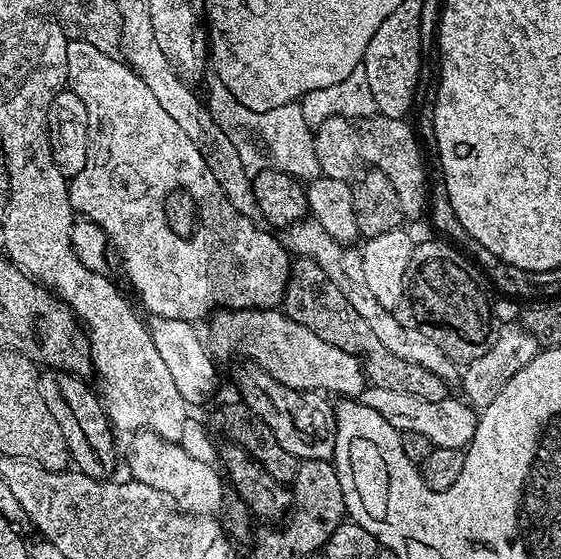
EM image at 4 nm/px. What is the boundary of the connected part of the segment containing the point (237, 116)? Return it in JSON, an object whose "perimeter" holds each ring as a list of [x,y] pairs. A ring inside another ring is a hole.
{"perimeter":[[[211,69],[205,72],[204,85],[208,91],[208,95],[204,97],[204,103],[212,119],[228,134],[238,135],[243,129],[256,133],[272,157],[271,164],[280,171],[301,181],[311,181],[320,177],[321,166],[318,165],[318,157],[314,150],[314,133],[311,124],[308,124],[305,119],[301,102],[288,102],[286,105],[266,111],[250,110],[237,99],[232,98],[230,89],[223,84],[218,73]]]}

